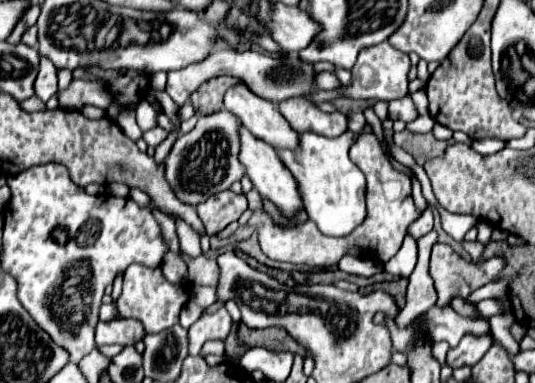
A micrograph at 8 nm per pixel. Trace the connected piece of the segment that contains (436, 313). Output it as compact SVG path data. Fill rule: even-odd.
M430 308L426 314L428 320L428 332L434 342L448 342L452 348L458 346L458 340L466 334L474 336L490 336L490 324L488 320L472 320L472 318L462 318L456 314L452 308Z

